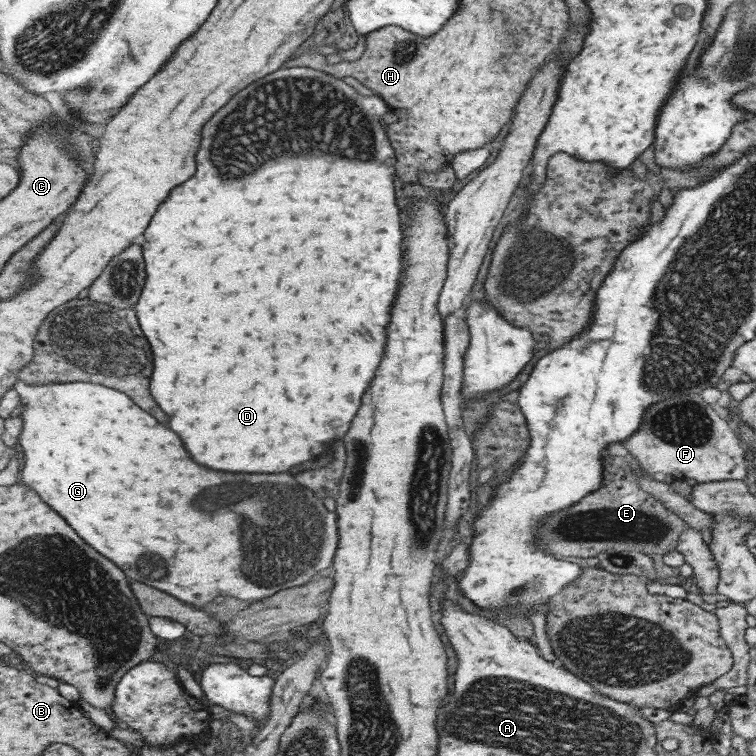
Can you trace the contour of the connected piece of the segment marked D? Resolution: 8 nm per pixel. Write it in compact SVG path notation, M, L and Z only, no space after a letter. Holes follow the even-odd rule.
M299 66L299 67L290 67L290 68L286 68L286 67L285 67L285 68L283 68L283 69L279 69L279 70L277 70L277 72L273 72L273 74L269 74L269 76L265 76L265 78L261 78L261 79L259 79L259 80L256 80L256 81L255 81L255 82L253 82L253 84L250 84L250 85L249 85L249 86L248 86L248 87L247 87L247 88L244 88L244 90L243 90L243 92L241 92L241 91L239 91L239 94L237 94L237 96L235 96L235 98L233 98L233 100L231 100L231 102L229 102L229 104L227 104L227 106L225 106L225 108L223 108L223 110L221 110L221 112L219 112L219 116L215 116L215 118L213 118L213 120L209 120L209 124L207 124L207 126L205 126L205 146L203 146L203 148L201 148L201 152L199 152L199 156L197 156L197 164L199 164L199 168L197 168L197 176L193 176L193 180L187 180L187 182L185 182L185 184L181 184L181 186L177 186L177 188L175 188L175 192L173 192L173 196L169 196L169 200L165 200L165 204L161 204L161 208L159 208L159 212L157 212L157 216L155 216L155 218L153 218L153 224L151 224L151 226L149 226L149 232L147 232L147 233L146 233L146 234L145 234L145 235L144 235L144 236L145 236L145 244L143 244L143 246L142 246L142 247L143 247L143 256L145 256L145 264L147 264L147 274L149 274L149 278L147 278L147 286L145 286L145 290L143 290L143 296L141 296L141 300L139 300L139 304L137 304L137 306L134 306L134 307L133 307L133 308L137 308L137 314L139 314L139 320L141 320L141 328L143 328L143 330L145 330L145 334L147 334L147 336L149 336L149 342L151 342L151 344L153 344L153 352L155 352L155 374L153 374L153 396L155 396L155 400L157 400L157 402L159 402L159 404L161 404L161 410L163 410L163 412L167 412L167 414L169 414L169 418L171 418L171 428L173 428L173 430L175 430L175 432L177 432L177 434L179 434L179 436L181 436L181 440L185 440L185 446L187 446L187 448L189 448L189 452L193 452L193 460L197 460L197 464L205 464L205 468L213 468L213 470L223 470L223 472L245 472L245 474L281 474L281 472L289 472L289 470L291 470L291 468L295 468L295 466L299 466L299 464L305 464L305 462L309 462L309 460L313 460L313 458L315 458L315 456L319 456L319 454L321 454L321 452L325 452L325 450L327 450L327 444L329 444L329 445L331 445L331 444L332 444L332 443L333 443L333 442L335 442L335 440L337 440L337 438L343 438L343 436L347 436L347 432L349 432L349 430L351 430L351 422L353 422L353 418L355 418L355 416L357 416L357 412L359 412L359 408L361 408L361 406L363 406L363 396L365 396L365 392L367 392L367 390L369 390L369 388L371 388L371 384L373 384L373 380L375 380L375 376L377 376L377 370L379 370L379 364L381 364L381 360L383 360L383 356L385 356L385 350L387 350L387 328L389 328L389 324L391 324L391 310L393 310L393 302L395 302L395 298L397 298L397 292L399 292L399 288L401 288L401 284L402 284L402 282L401 282L401 280L403 280L403 276L405 276L405 255L404 255L404 248L403 248L403 239L405 239L405 234L404 234L404 230L403 230L403 227L404 227L404 226L403 226L403 225L401 225L401 208L399 208L399 204L397 204L397 184L395 184L395 182L397 182L397 180L395 180L395 172L397 172L397 170L395 170L395 164L397 164L397 152L395 152L395 148L393 148L393 144L391 144L391 142L389 142L389 136L387 136L387 132L385 132L385 128L383 128L383 124L381 124L381 116L385 116L385 114L387 114L387 112L389 112L389 106L387 106L387 102L385 102L385 100L383 100L383 97L380 97L380 96L379 96L379 95L377 95L377 94L374 94L374 95L371 95L371 96L362 96L362 95L361 95L361 94L359 94L359 92L357 92L357 90L355 90L355 88L353 88L353 86L349 86L349 84L346 84L346 83L345 83L345 82L343 82L343 80L341 80L341 78L339 78L339 77L338 77L338 76L332 76L332 75L331 75L331 74L328 74L328 73L327 73L327 72L323 72L323 71L320 71L320 70L314 70L314 69L313 69L313 68L308 68L308 67L305 67L305 66ZM219 124L221 124L221 158L219 158ZM235 128L237 128L237 174L235 174ZM349 148L357 148L357 150L355 150L355 158L357 158L357 160L361 160L361 162L363 162L363 166L341 166L341 182L339 182L339 166L337 166L337 162L335 162L335 160L337 160L337 158L339 158L339 162L345 162L345 160L347 160L347 152L351 152L351 150L349 150ZM347 248L349 248L349 252L351 252L351 254L349 254L349 256L351 256L351 258L347 258L347 256L345 256L345 252L347 252Z

